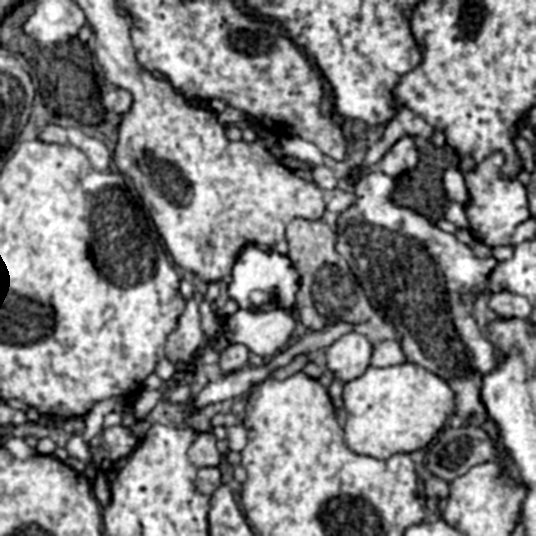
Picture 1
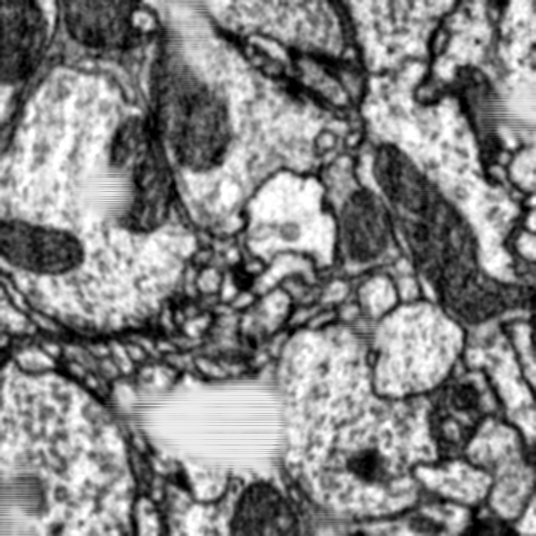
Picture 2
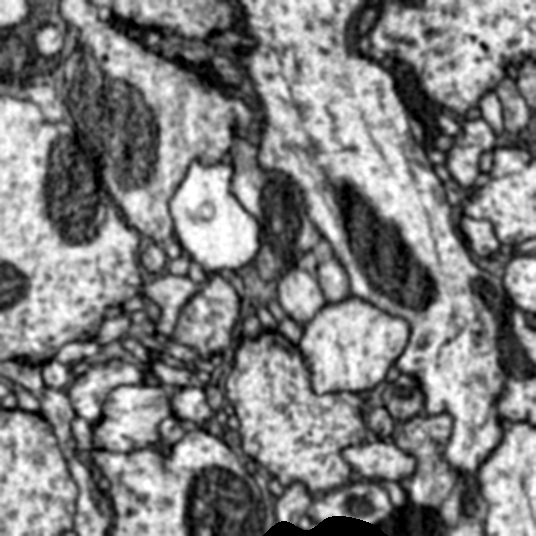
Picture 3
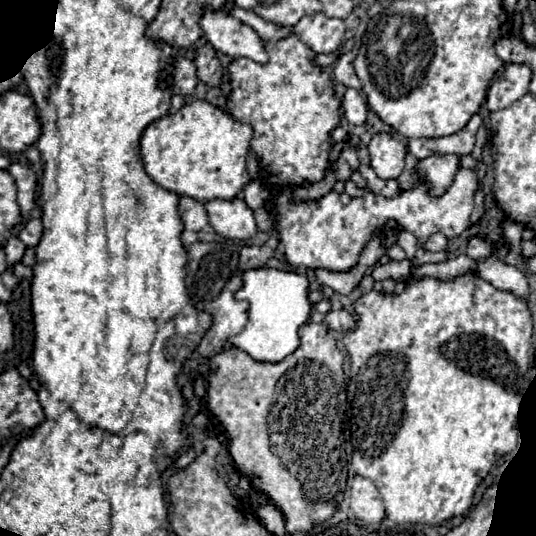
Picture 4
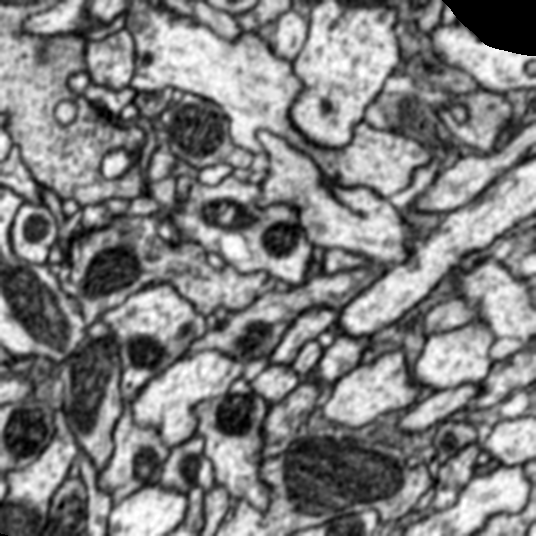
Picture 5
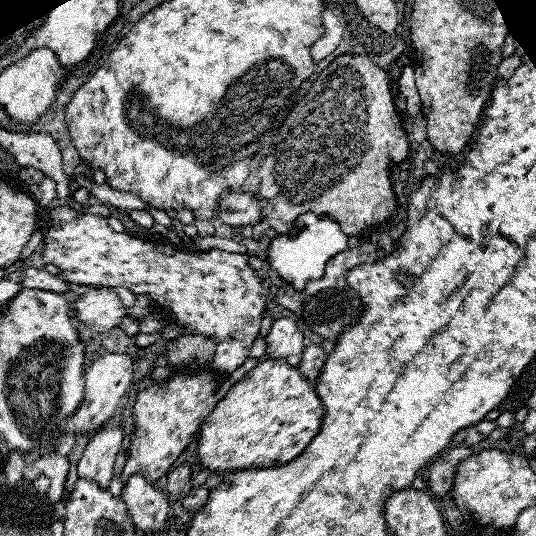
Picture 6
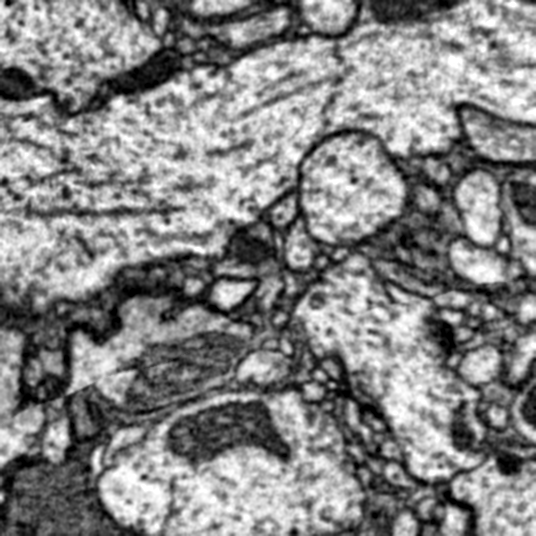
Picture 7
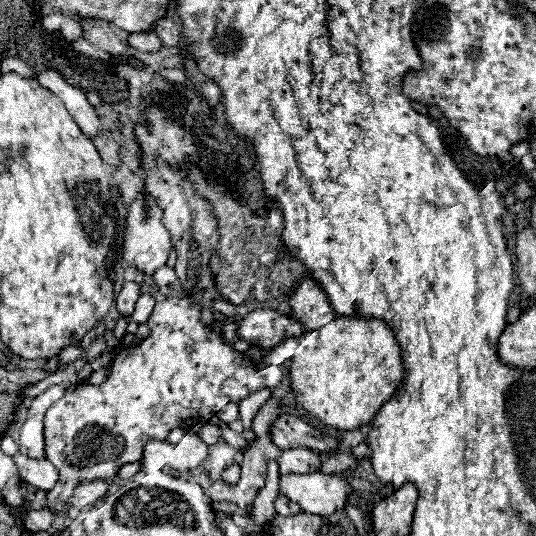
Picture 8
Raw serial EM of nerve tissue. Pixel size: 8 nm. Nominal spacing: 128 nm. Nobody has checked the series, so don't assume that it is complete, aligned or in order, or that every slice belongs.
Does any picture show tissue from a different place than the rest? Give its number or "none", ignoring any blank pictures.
5

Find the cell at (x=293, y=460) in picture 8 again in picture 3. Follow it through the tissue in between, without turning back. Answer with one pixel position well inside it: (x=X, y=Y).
(x=293, y=506)

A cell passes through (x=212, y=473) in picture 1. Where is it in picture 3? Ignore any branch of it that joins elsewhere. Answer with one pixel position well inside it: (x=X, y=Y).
(x=171, y=430)

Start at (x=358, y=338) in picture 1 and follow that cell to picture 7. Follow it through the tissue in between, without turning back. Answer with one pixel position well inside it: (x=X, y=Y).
(x=299, y=249)

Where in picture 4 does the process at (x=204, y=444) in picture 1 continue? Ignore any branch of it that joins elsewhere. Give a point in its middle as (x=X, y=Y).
(x=387, y=153)

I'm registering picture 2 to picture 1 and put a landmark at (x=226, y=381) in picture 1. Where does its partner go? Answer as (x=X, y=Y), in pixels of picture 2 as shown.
(x=259, y=334)

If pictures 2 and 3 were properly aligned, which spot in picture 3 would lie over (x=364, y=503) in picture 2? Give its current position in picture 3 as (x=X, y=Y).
(x=320, y=486)

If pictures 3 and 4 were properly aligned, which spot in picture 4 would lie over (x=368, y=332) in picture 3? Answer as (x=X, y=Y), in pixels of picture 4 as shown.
(x=171, y=156)

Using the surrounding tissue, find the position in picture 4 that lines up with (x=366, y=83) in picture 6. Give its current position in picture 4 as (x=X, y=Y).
(x=303, y=487)

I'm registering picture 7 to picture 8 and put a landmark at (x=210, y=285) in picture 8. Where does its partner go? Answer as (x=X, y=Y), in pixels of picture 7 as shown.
(x=262, y=313)

